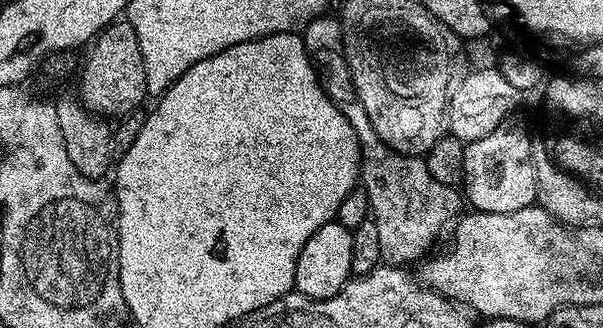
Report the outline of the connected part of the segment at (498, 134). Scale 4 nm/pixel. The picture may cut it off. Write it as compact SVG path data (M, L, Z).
M506 119L491 135L483 135L483 139L465 145L463 193L478 213L510 213L537 200L536 167L532 157L534 138L529 137L523 122L513 120Z

